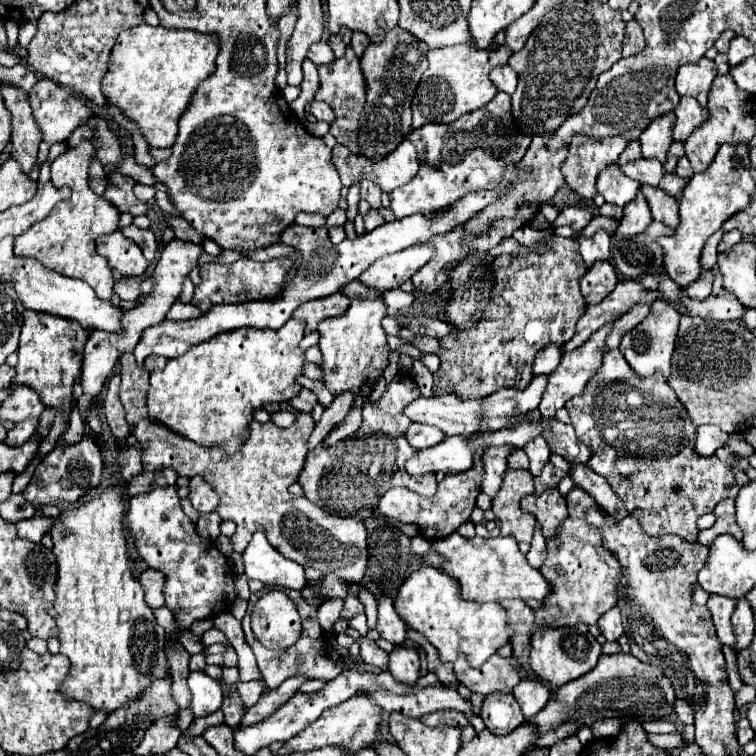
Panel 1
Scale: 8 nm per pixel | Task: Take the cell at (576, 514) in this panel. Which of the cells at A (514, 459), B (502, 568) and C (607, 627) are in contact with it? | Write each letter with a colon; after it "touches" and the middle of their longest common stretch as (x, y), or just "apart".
A: apart
B: touches (547, 581)
C: touches (605, 612)

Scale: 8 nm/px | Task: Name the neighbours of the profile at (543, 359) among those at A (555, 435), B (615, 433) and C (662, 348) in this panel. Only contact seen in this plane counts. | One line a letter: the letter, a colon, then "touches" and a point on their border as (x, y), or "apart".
A: apart
B: apart
C: apart

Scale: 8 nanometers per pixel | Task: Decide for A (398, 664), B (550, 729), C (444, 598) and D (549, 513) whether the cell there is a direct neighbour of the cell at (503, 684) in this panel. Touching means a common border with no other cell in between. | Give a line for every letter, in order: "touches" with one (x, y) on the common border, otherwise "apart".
A: apart
B: apart
C: touches (469, 661)
D: apart

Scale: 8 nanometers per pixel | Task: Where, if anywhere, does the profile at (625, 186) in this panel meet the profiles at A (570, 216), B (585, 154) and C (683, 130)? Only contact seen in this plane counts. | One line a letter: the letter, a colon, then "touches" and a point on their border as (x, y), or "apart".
A: apart
B: touches (599, 174)
C: apart

